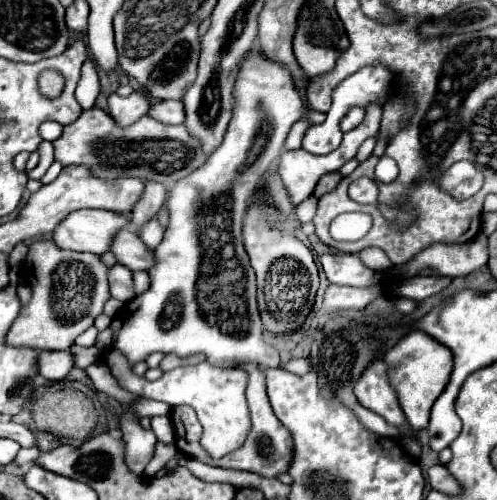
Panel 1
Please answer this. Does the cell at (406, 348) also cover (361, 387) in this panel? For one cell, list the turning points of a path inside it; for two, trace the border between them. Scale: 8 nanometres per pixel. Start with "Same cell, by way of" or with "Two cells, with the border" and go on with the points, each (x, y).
Two cells, with the border (382, 358), (387, 366), (386, 374), (388, 375), (389, 383), (395, 390), (401, 409), (405, 414), (407, 427)

